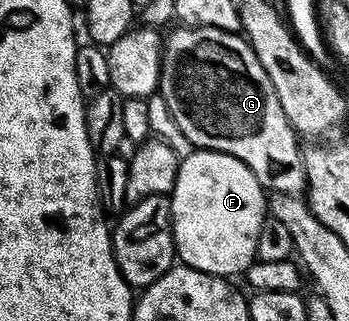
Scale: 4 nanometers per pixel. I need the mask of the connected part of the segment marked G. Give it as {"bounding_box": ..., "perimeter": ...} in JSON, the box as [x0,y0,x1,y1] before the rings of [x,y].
{"bounding_box":[158,24,306,195],"perimeter":[[[178,24],[170,32],[170,35],[168,33],[165,35],[162,43],[162,67],[158,77],[158,90],[168,104],[168,112],[172,112],[172,120],[176,120],[176,124],[180,124],[180,132],[184,132],[184,136],[188,136],[191,147],[215,150],[221,154],[232,155],[236,160],[243,162],[254,173],[256,180],[263,190],[267,192],[301,195],[306,189],[306,164],[303,151],[301,149],[298,151],[299,135],[294,127],[290,125],[290,121],[284,116],[284,108],[280,108],[280,100],[276,96],[276,88],[272,88],[272,80],[268,80],[268,72],[264,72],[264,64],[260,64],[256,52],[250,47],[250,43],[246,41],[241,33],[233,34],[227,30],[212,28],[211,26],[184,26]]]}

